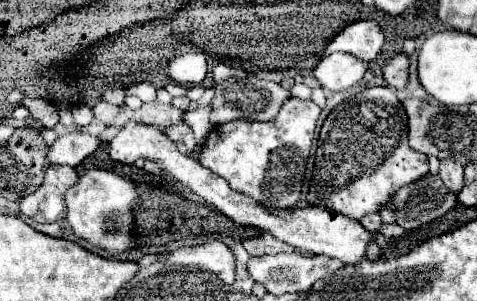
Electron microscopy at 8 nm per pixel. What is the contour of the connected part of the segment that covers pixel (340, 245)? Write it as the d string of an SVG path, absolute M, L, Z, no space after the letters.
M129 120L119 130L119 134L109 142L109 156L123 164L133 164L141 156L145 160L153 160L159 164L159 168L169 170L169 174L175 176L181 184L189 186L195 194L199 194L201 198L205 198L207 202L217 206L217 210L223 212L225 216L229 216L233 222L271 232L277 240L287 242L287 244L299 248L301 252L325 254L325 256L337 258L345 264L349 264L349 262L355 264L365 256L371 232L367 232L357 220L351 220L347 216L341 216L341 214L337 214L329 208L321 208L321 206L307 206L307 208L295 208L295 210L285 212L285 210L267 208L263 204L257 204L251 198L245 198L243 194L233 194L233 190L229 190L229 186L225 186L223 178L217 178L211 170L205 170L205 166L201 166L197 160L189 158L187 154L181 154L177 150L177 146L167 138L167 134L163 134L161 130L151 128L143 122Z

